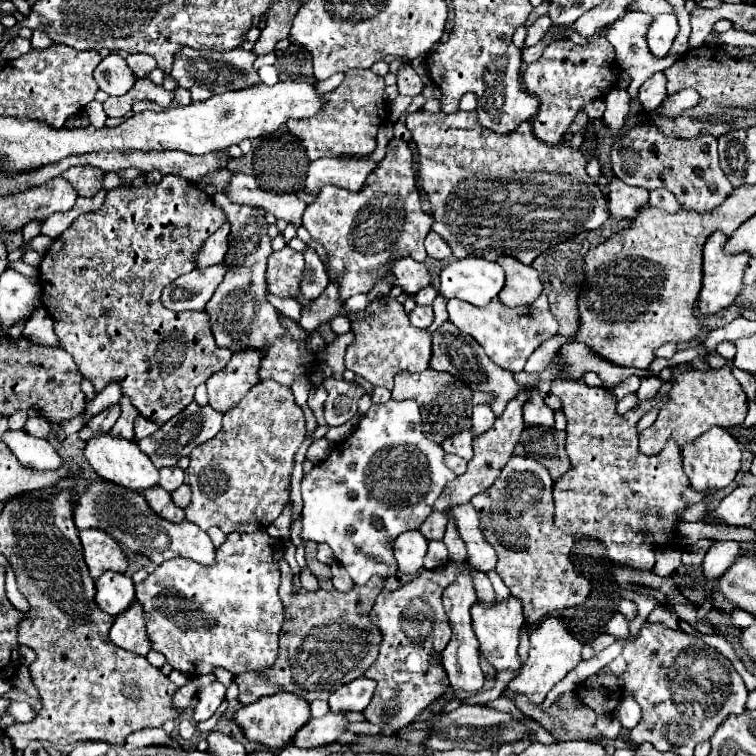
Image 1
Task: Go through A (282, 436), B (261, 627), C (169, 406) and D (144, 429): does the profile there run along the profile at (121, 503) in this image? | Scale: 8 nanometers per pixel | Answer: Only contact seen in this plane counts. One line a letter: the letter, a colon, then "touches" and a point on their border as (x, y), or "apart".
A: touches (196, 525)
B: touches (192, 560)
C: apart
D: apart

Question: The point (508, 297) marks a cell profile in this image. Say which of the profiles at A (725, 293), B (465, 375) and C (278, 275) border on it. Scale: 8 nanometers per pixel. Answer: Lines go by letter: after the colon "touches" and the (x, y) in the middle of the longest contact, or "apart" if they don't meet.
A: apart
B: apart
C: apart

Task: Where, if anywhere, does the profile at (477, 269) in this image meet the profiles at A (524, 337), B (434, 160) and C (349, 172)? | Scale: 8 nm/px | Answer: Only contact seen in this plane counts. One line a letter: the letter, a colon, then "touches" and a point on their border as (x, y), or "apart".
A: touches (472, 304)
B: touches (478, 257)
C: apart

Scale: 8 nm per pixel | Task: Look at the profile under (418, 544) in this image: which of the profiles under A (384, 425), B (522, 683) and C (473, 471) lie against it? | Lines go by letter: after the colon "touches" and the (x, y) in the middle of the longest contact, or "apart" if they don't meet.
A: touches (392, 546)
B: apart
C: apart

